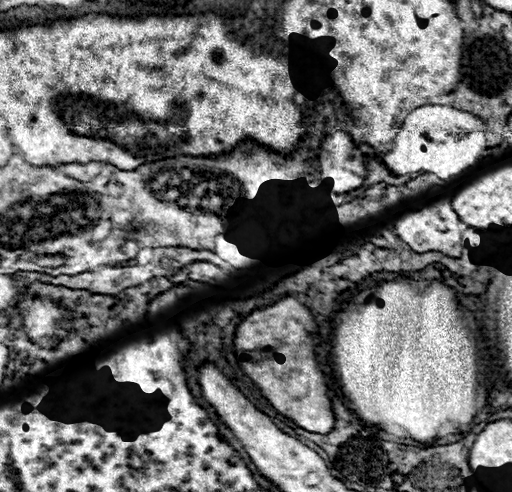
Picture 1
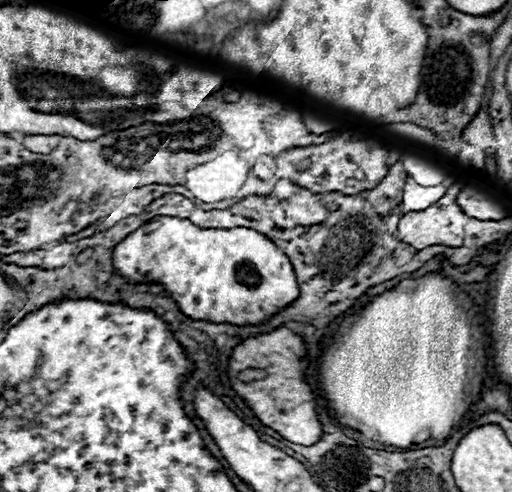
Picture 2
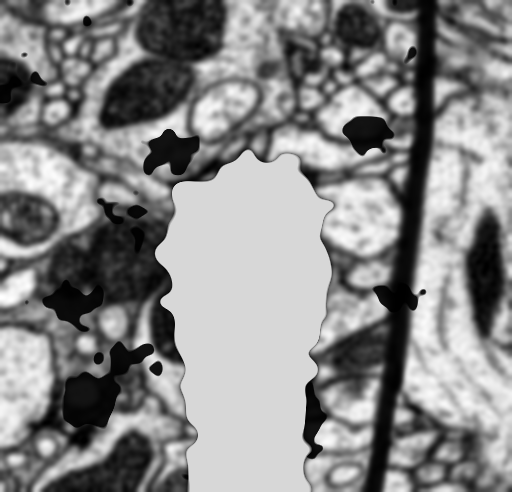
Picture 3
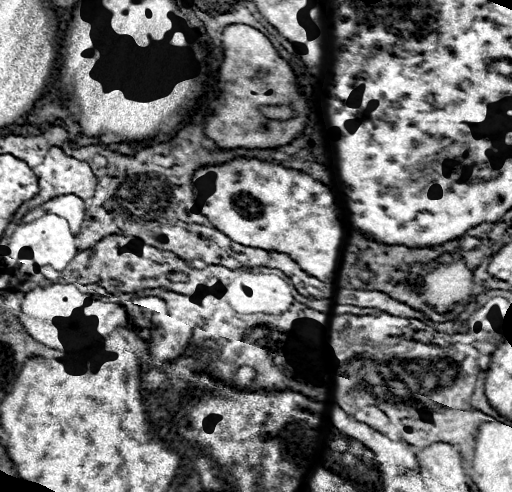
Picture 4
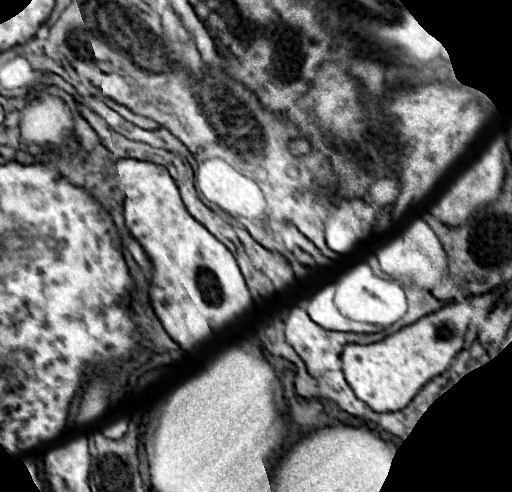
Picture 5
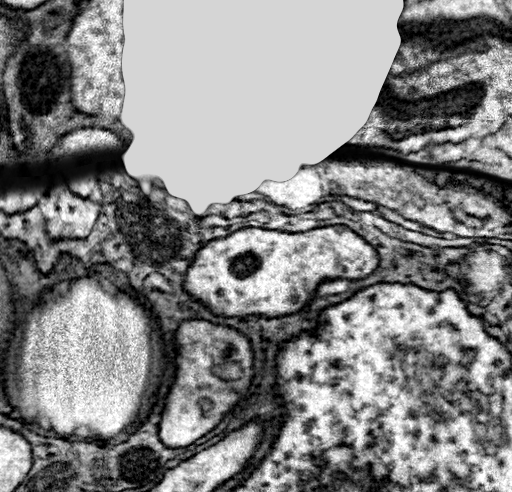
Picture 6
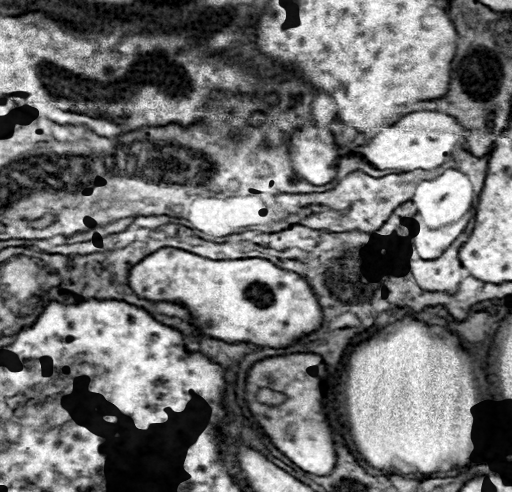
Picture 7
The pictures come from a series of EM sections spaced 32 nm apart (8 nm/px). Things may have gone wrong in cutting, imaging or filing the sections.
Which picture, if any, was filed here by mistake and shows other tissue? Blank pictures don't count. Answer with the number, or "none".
3

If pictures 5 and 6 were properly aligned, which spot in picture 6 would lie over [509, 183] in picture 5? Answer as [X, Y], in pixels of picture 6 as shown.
[64, 23]

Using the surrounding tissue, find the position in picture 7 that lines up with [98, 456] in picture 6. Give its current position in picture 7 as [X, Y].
[391, 490]

